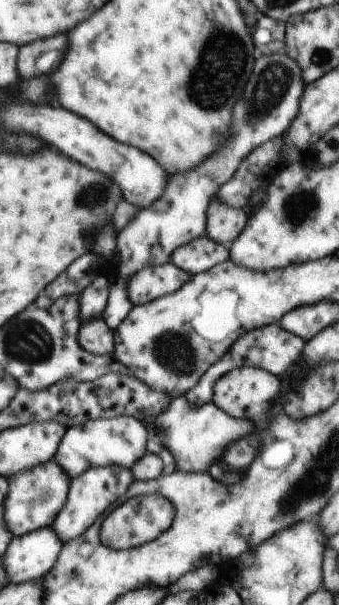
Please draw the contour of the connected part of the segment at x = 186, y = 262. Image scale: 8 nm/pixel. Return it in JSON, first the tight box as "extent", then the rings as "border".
{"extent":[170,235,229,276],"border":[[[207,235],[183,244],[170,255],[171,263],[193,276],[229,259],[228,246],[211,240]]]}

